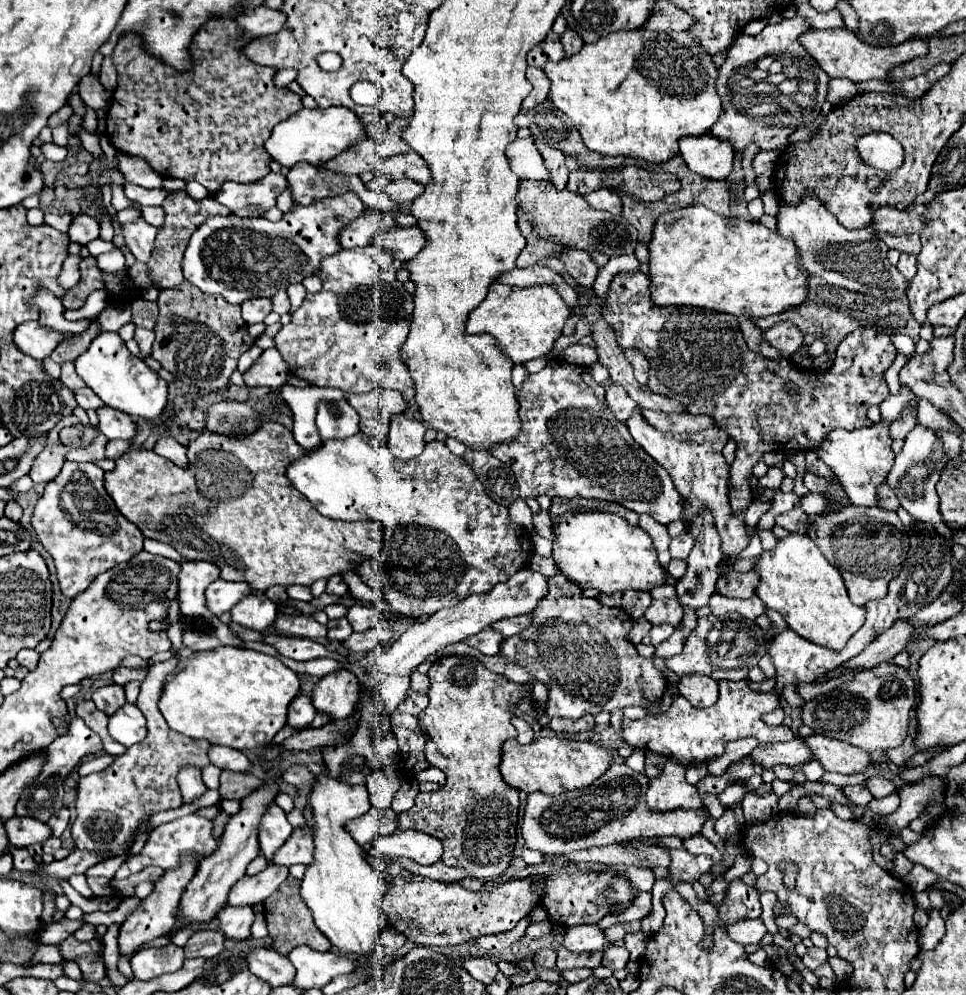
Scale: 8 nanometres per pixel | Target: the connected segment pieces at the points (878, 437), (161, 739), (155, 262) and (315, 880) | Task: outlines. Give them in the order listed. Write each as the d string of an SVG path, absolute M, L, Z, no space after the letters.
M901 387L901 391L897 395L891 395L883 405L879 405L879 411L881 411L879 423L873 423L871 427L863 427L863 429L855 429L855 431L845 431L845 429L831 431L823 439L823 443L819 447L815 447L815 453L837 475L837 479L841 481L841 485L853 505L875 507L879 503L877 485L885 481L885 477L893 465L893 459L895 459L895 453L891 448L889 425L891 425L891 421L895 421L901 415L903 405L907 405L911 399L915 399L915 395L911 395L911 391Z
M175 655L169 661L153 663L147 677L145 677L145 681L141 683L141 693L139 693L139 699L137 699L137 707L141 709L141 713L147 719L147 727L149 727L147 737L141 743L129 747L123 757L115 757L113 765L107 767L105 771L91 773L91 775L79 779L79 785L77 785L77 819L71 827L71 835L73 835L73 841L75 841L77 849L105 853L107 857L103 857L103 859L127 855L133 847L135 831L139 829L139 823L147 815L167 811L167 809L177 809L177 807L183 805L183 797L181 797L181 791L179 791L179 785L177 785L177 779L175 779L179 769L185 767L185 765L197 765L199 769L209 765L209 759L207 759L209 743L203 741L203 739L191 739L187 735L179 735L169 725L165 727L165 719L163 719L163 715L159 713L159 707L157 707L157 703L161 699L165 677L179 665L179 661L181 661L179 655Z
M173 191L167 195L167 199L163 201L163 211L165 211L165 221L159 227L159 235L155 239L155 249L147 261L151 277L155 281L155 287L159 289L167 289L167 287L177 287L179 283L183 283L183 271L181 271L181 257L183 257L183 247L187 245L187 239L191 237L191 233L211 215L229 215L231 211L227 211L227 207L223 207L221 203L217 203L211 197L205 197L201 201L191 199L187 193L183 191Z
M327 771L315 777L313 785L315 787L311 787L307 795L307 805L315 821L315 861L307 867L301 881L301 899L311 909L317 929L327 935L333 947L361 959L375 951L377 937L381 929L387 927L387 917L381 911L381 897L387 883L345 829L347 821L357 819L371 809L369 787L331 779Z

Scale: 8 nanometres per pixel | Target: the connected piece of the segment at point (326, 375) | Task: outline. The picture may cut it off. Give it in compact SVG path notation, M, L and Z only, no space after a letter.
M375 245L343 249L323 259L319 279L323 283L321 291L313 295L309 293L301 307L293 313L293 321L281 327L275 337L275 347L289 365L289 371L315 387L335 387L345 393L369 393L377 387L389 387L403 391L405 399L411 401L415 397L415 387L407 365L399 361L399 351L409 331L405 327L405 287L395 277L393 257Z

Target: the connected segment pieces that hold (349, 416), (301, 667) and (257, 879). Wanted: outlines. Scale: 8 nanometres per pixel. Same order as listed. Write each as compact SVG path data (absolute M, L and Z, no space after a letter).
M347 399L321 401L317 407L317 429L323 439L347 439L359 433L359 415Z
M525 567L523 571L517 571L507 583L495 585L487 593L471 595L471 597L463 599L461 603L457 603L457 605L453 605L449 609L439 609L425 623L411 625L389 649L373 651L373 653L369 653L365 659L361 659L357 663L339 663L339 661L327 659L327 657L325 659L313 659L313 661L307 661L307 663L297 663L293 659L279 655L273 647L263 642L244 642L242 647L273 655L287 667L291 667L293 671L297 671L297 673L309 673L313 677L321 677L321 671L337 671L339 667L345 667L345 669L353 671L359 677L359 683L361 683L361 687L365 691L377 689L379 691L379 699L385 705L385 711L391 713L405 699L405 695L409 691L409 677L411 677L411 673L431 653L433 655L435 653L439 655L447 645L457 643L457 641L463 641L463 639L467 639L467 637L471 637L471 635L487 629L495 621L501 621L505 617L517 617L517 615L531 613L545 595L547 595L547 577L543 577L541 573L531 571L529 567Z
M269 865L253 877L243 877L233 885L227 905L257 905L265 901L287 877L289 869L283 865Z

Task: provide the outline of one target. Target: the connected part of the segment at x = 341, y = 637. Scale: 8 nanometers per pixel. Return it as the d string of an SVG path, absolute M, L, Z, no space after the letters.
M345 617L337 619L337 621L329 621L327 629L329 629L329 639L335 639L335 641L345 641L353 633L353 629Z

